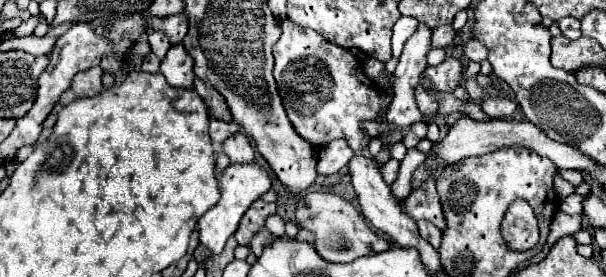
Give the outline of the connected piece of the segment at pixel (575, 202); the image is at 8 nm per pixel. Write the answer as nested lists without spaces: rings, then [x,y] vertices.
[[[574,192],[572,196],[568,196],[568,198],[564,198],[564,200],[562,200],[560,210],[562,210],[562,212],[568,212],[568,214],[576,214],[576,212],[580,212],[580,210],[582,210],[582,202],[584,202],[584,196]]]

